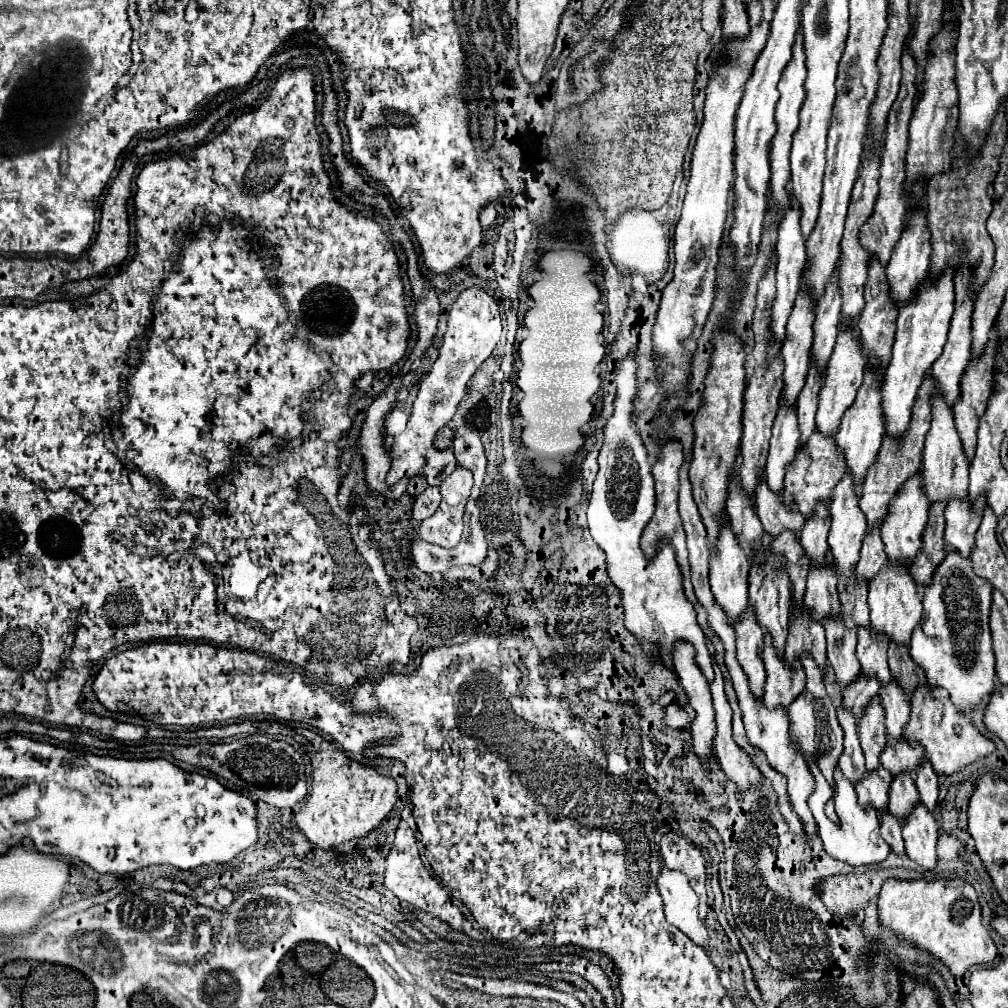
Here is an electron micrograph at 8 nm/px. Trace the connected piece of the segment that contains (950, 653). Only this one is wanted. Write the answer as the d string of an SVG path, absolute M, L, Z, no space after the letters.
M946 548L944 560L936 566L932 584L924 588L922 620L912 632L910 656L926 670L926 680L932 688L940 686L950 692L952 702L960 712L970 712L976 704L984 706L994 690L994 652L988 626L992 604L992 586L974 574L972 560Z

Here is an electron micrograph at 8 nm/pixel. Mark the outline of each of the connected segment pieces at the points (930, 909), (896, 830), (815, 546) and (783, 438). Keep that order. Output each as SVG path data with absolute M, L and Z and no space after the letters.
M888 878L878 896L878 912L880 924L894 930L902 940L922 948L934 956L938 956L952 972L952 976L962 976L974 964L992 964L998 956L996 944L990 938L990 932L982 924L982 908L978 902L978 894L970 882L964 878L942 878L942 880L900 880Z
M884 812L882 818L880 818L880 834L896 854L904 854L906 852L900 830L902 830L900 828L900 820L896 816L892 816L890 812Z
M816 508L816 516L812 516L812 520L806 518L806 524L800 532L800 542L806 548L812 564L822 562L824 554L828 552L828 524L828 508Z
M778 408L772 438L770 438L770 452L766 462L766 476L768 486L776 494L784 490L784 476L786 464L792 462L800 446L800 430L796 424L796 408Z

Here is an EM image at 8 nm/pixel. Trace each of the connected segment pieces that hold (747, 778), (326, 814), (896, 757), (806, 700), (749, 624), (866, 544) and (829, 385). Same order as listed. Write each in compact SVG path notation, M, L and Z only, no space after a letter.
M714 662L714 680L710 684L710 692L714 698L714 710L716 710L716 726L718 734L714 744L718 746L718 762L722 770L728 774L732 782L740 790L748 788L760 788L760 770L752 764L752 758L732 740L732 708L728 704L728 698L724 694L724 680L718 664Z
M308 754L312 762L312 792L306 796L304 808L296 812L298 830L318 848L336 848L352 838L368 836L394 808L396 784L392 778L378 774L378 770L364 766L342 754Z
M888 736L888 746L884 748L884 754L880 754L880 764L892 774L910 772L914 776L922 760L924 760L924 748L920 748L920 744L916 746L908 744L904 736L900 740L892 740Z
M802 654L802 664L804 664L804 670L806 670L806 688L804 692L788 706L788 714L790 714L790 720L792 720L792 726L790 726L790 734L792 738L798 742L798 746L802 748L804 754L812 754L818 758L818 766L822 770L822 774L826 776L826 780L830 782L832 780L832 772L834 768L838 766L838 758L842 754L842 728L838 724L838 718L836 718L836 708L832 704L832 700L828 698L826 694L826 688L824 688L824 676L822 676L822 670L818 668L816 660L808 654Z
M748 608L734 624L738 640L738 662L748 674L750 680L750 690L756 698L762 698L764 694L764 680L766 680L766 670L762 664L762 640L764 632L760 632L760 626L756 624L756 616L752 616L752 608Z
M880 528L876 532L866 532L862 540L862 550L860 550L860 560L856 564L856 576L870 580L884 564L888 556L884 552L884 542L880 540Z
M840 328L836 348L828 360L828 368L824 370L824 384L820 390L820 402L818 402L818 412L816 412L816 424L822 434L830 436L830 434L838 432L842 416L850 408L850 404L854 402L856 392L862 384L866 360L864 360L864 352L860 352L860 346L856 346L856 344L858 344L856 328L852 328L852 332L844 332L844 328Z

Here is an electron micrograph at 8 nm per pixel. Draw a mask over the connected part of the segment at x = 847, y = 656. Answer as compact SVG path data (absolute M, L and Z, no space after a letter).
M822 620L826 628L828 660L834 666L836 678L842 686L850 684L860 674L860 662L856 660L856 630L844 626L844 620Z

